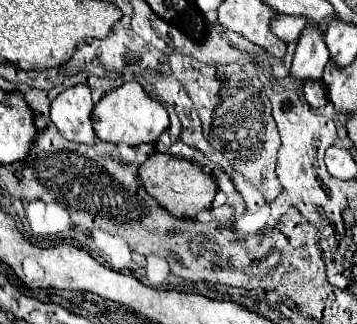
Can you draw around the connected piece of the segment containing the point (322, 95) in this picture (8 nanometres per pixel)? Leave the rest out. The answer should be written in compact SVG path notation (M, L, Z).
M307 81L307 85L303 85L303 93L305 93L307 103L313 109L319 109L319 107L325 107L327 105L327 93L325 93L325 87L321 83Z

